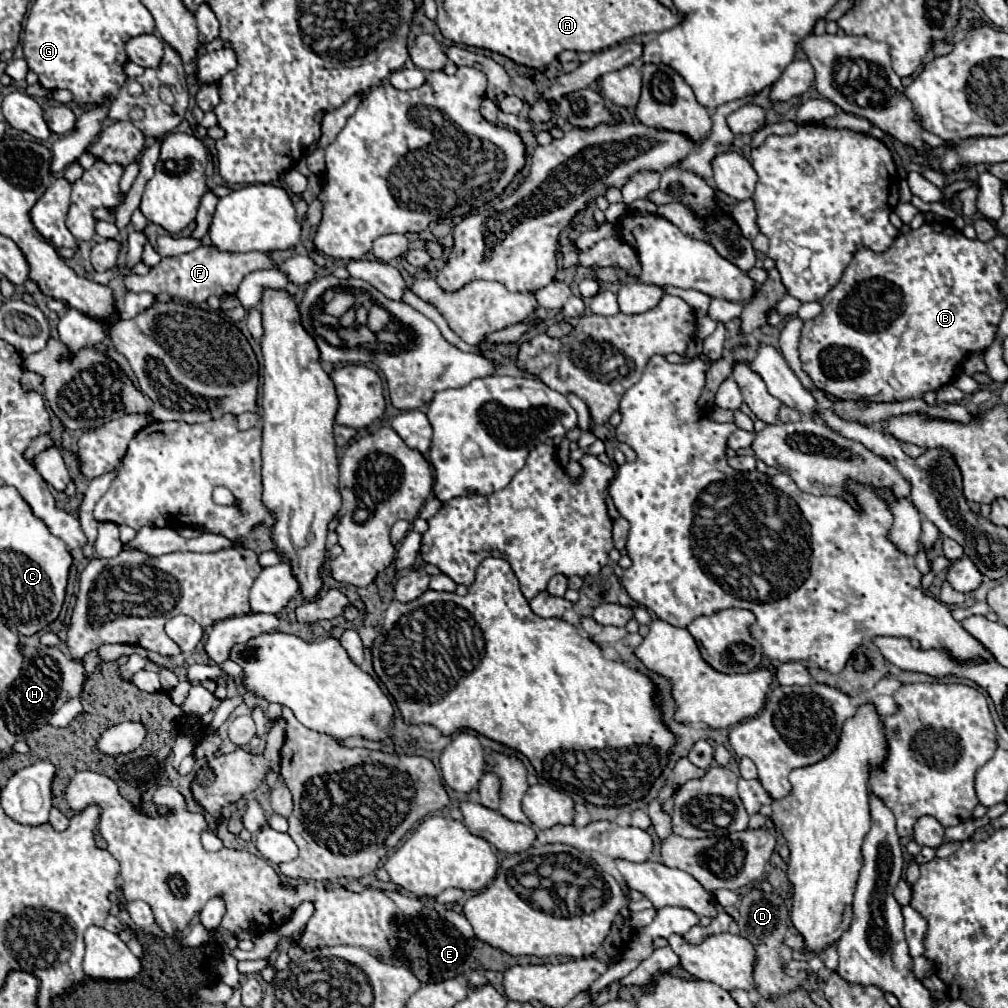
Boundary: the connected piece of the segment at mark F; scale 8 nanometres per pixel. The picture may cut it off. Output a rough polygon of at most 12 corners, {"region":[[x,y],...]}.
{"region":[[216,247],[164,257],[130,291],[200,305],[236,293],[244,275],[272,269],[268,253]]}

